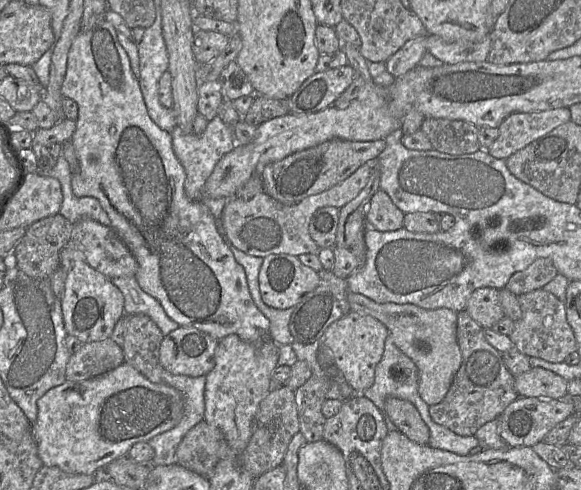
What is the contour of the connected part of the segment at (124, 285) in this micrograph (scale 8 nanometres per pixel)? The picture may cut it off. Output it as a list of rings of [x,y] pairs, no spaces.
[[[115,277],[111,279],[111,282],[124,297],[125,315],[144,314],[149,316],[159,327],[163,336],[180,327],[165,313],[160,303],[139,286],[135,277]]]

